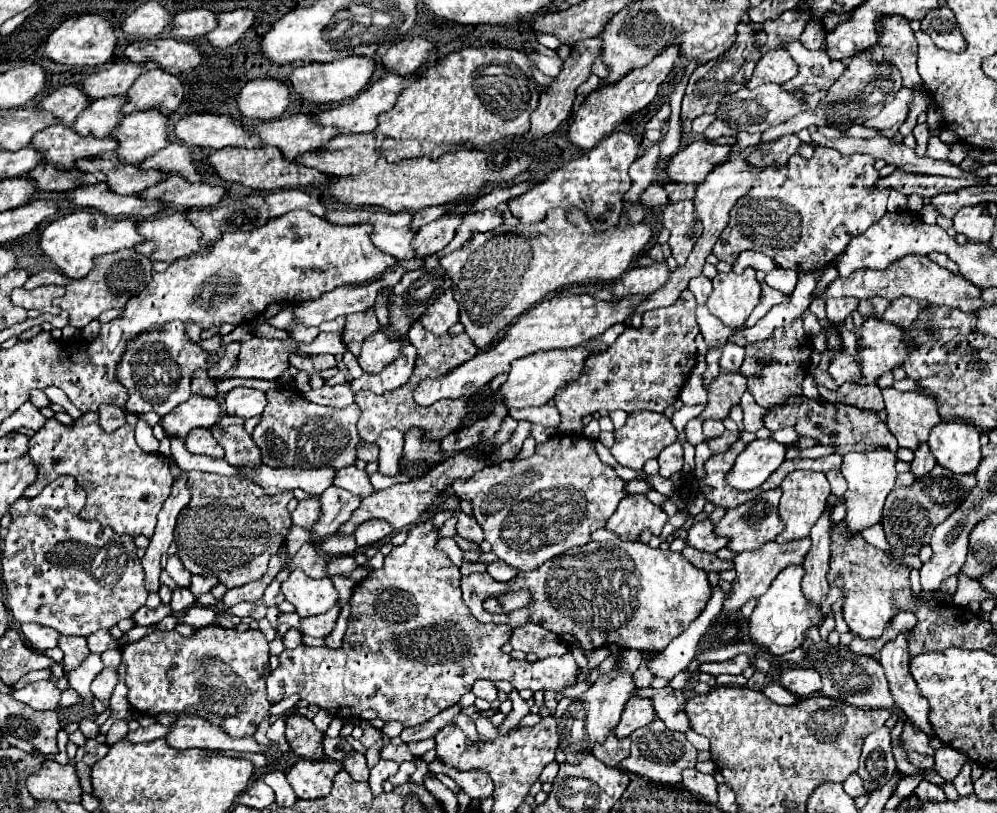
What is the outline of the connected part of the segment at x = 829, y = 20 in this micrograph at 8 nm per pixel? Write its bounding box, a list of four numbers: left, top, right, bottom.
[821,11,851,31]

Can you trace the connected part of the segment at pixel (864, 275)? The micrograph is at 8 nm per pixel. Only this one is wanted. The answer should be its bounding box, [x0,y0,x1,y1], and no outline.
[817,255,981,313]

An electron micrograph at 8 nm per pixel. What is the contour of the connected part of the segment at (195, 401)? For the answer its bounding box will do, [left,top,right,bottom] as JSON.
[161,395,221,439]

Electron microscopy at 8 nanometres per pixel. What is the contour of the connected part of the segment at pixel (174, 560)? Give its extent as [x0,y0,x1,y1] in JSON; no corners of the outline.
[167,555,191,587]

